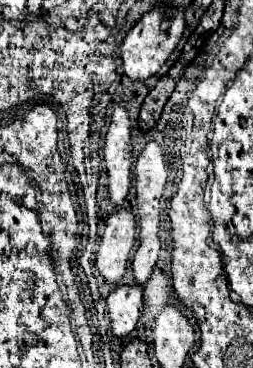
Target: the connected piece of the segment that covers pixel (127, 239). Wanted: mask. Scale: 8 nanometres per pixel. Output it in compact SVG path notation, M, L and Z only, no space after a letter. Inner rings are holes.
M122 207L108 217L95 260L98 271L106 281L118 283L122 279L134 247L134 235L136 219L128 209Z

